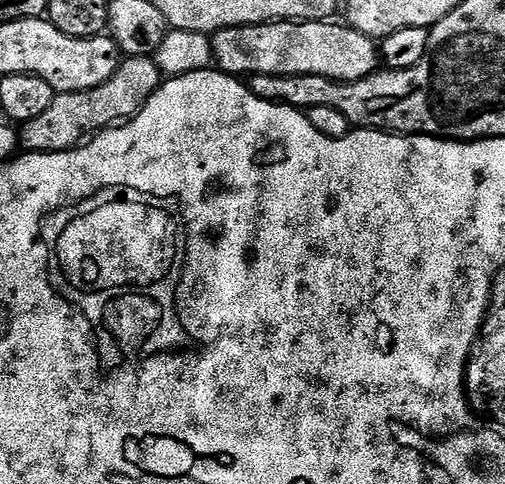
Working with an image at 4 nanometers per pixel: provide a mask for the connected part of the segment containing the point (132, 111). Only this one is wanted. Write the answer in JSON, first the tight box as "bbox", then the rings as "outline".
{"bbox":[18,56,161,153],"outline":[[[125,56],[118,71],[114,71],[106,83],[90,87],[90,91],[57,93],[54,103],[50,103],[50,107],[38,115],[38,119],[23,122],[18,133],[19,144],[30,153],[61,153],[77,148],[105,129],[111,129],[129,117],[135,117],[136,112],[146,104],[150,95],[154,95],[161,83],[161,71],[152,57]]]}

